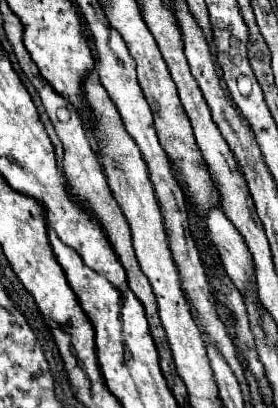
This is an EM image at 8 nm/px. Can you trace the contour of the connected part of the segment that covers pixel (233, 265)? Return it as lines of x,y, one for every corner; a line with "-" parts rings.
219,207
207,213
207,229
221,257
225,273
239,291
247,289
247,277
255,273
255,263
251,261
251,251
247,249
247,243

